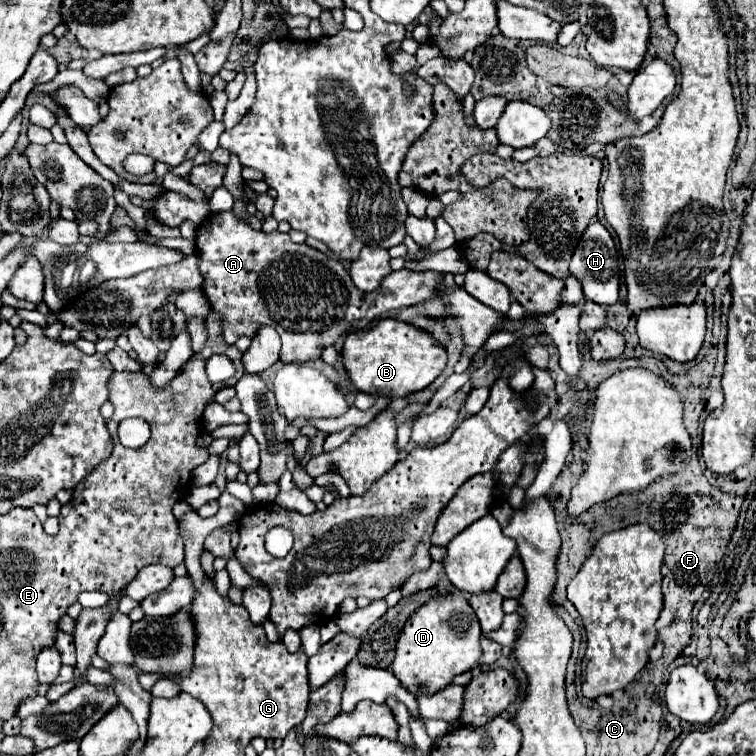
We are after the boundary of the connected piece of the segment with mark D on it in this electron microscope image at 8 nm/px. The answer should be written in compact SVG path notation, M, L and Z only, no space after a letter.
M460 593L432 597L404 623L396 643L392 673L410 693L432 695L450 685L456 675L478 669L478 659L482 655L480 637L482 631L478 617L474 615L466 597L462 597Z

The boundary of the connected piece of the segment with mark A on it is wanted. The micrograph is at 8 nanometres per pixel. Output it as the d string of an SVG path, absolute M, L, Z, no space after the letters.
M234 211L210 213L210 215L198 225L198 229L196 229L196 255L198 255L198 259L200 259L200 263L198 263L198 271L200 271L202 277L204 277L202 291L204 291L206 299L208 299L208 303L210 303L212 311L218 313L220 319L222 319L222 337L224 337L224 341L226 341L228 345L234 345L240 337L250 337L250 339L252 339L254 333L256 333L262 325L270 325L270 327L274 327L274 329L278 331L278 335L282 337L282 351L280 351L280 361L282 361L282 363L306 363L306 361L314 361L314 359L318 359L318 357L322 355L322 351L324 351L326 347L334 345L344 333L354 331L354 329L364 329L368 323L372 323L374 319L380 319L380 317L388 315L390 311L396 311L396 309L402 309L402 307L408 307L408 305L422 303L422 301L434 297L434 291L436 291L438 287L442 287L442 283L440 283L440 275L434 273L434 271L412 273L412 271L400 269L400 271L392 271L390 275L386 275L376 291L364 293L364 291L360 291L358 287L354 287L354 283L352 283L348 271L342 267L342 263L340 263L336 257L326 257L324 253L320 253L320 251L316 251L316 249L312 249L312 247L308 247L306 243L296 245L296 243L290 241L290 235L280 233L280 231L272 231L272 233L254 231L244 219L238 219L238 217L234 215Z

